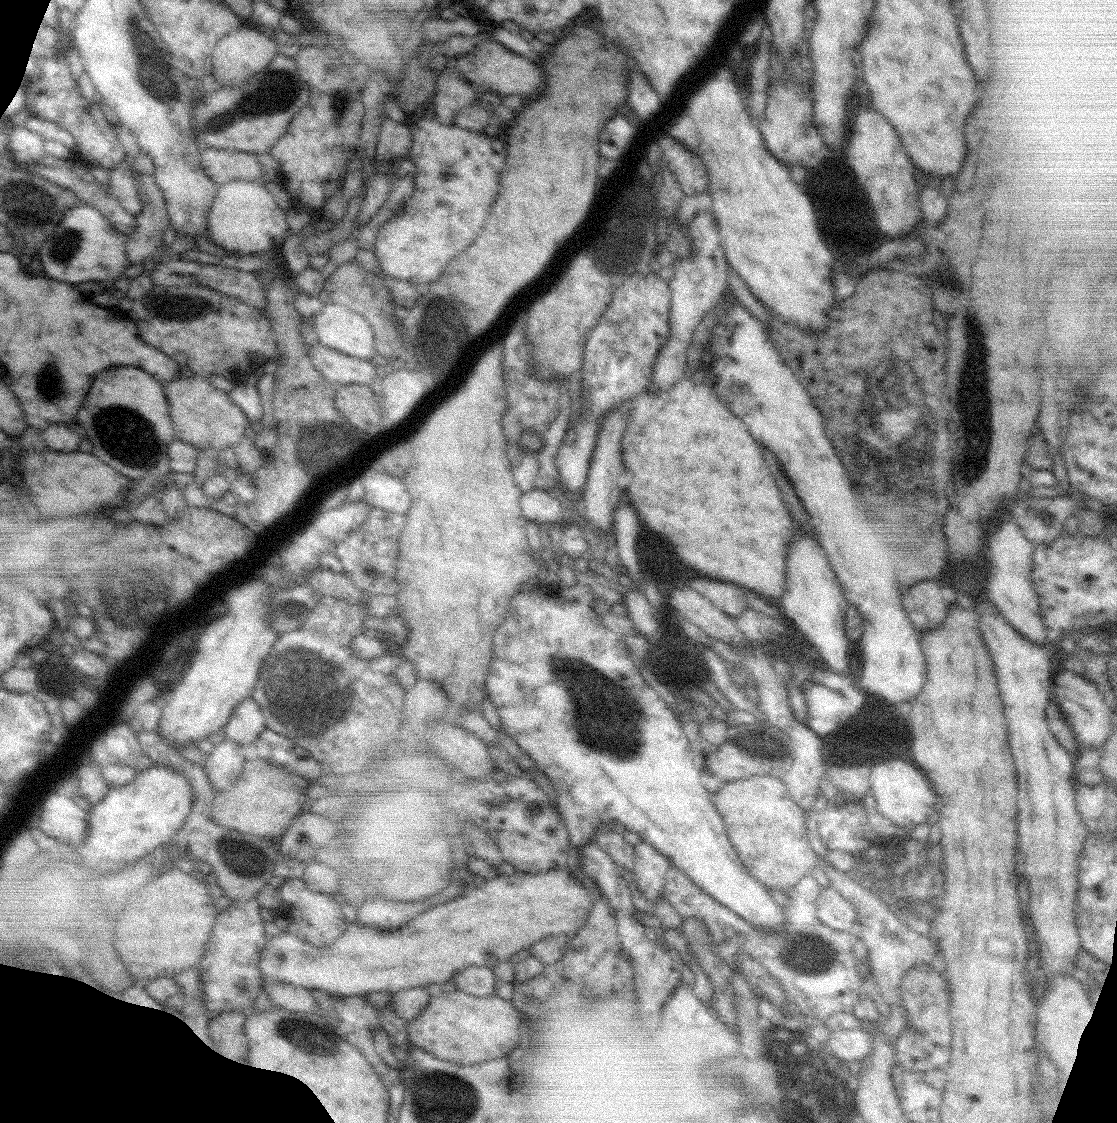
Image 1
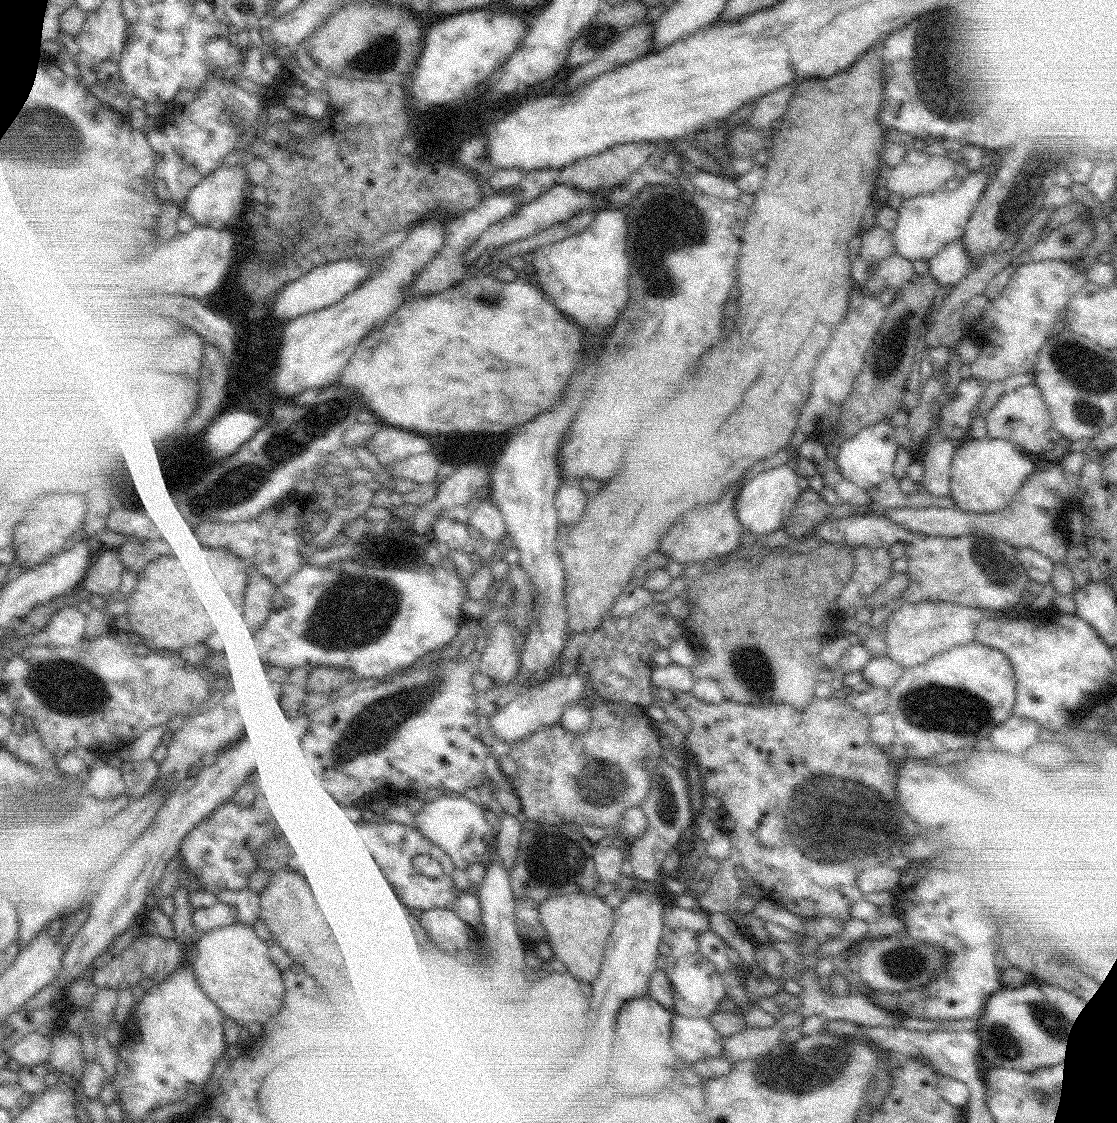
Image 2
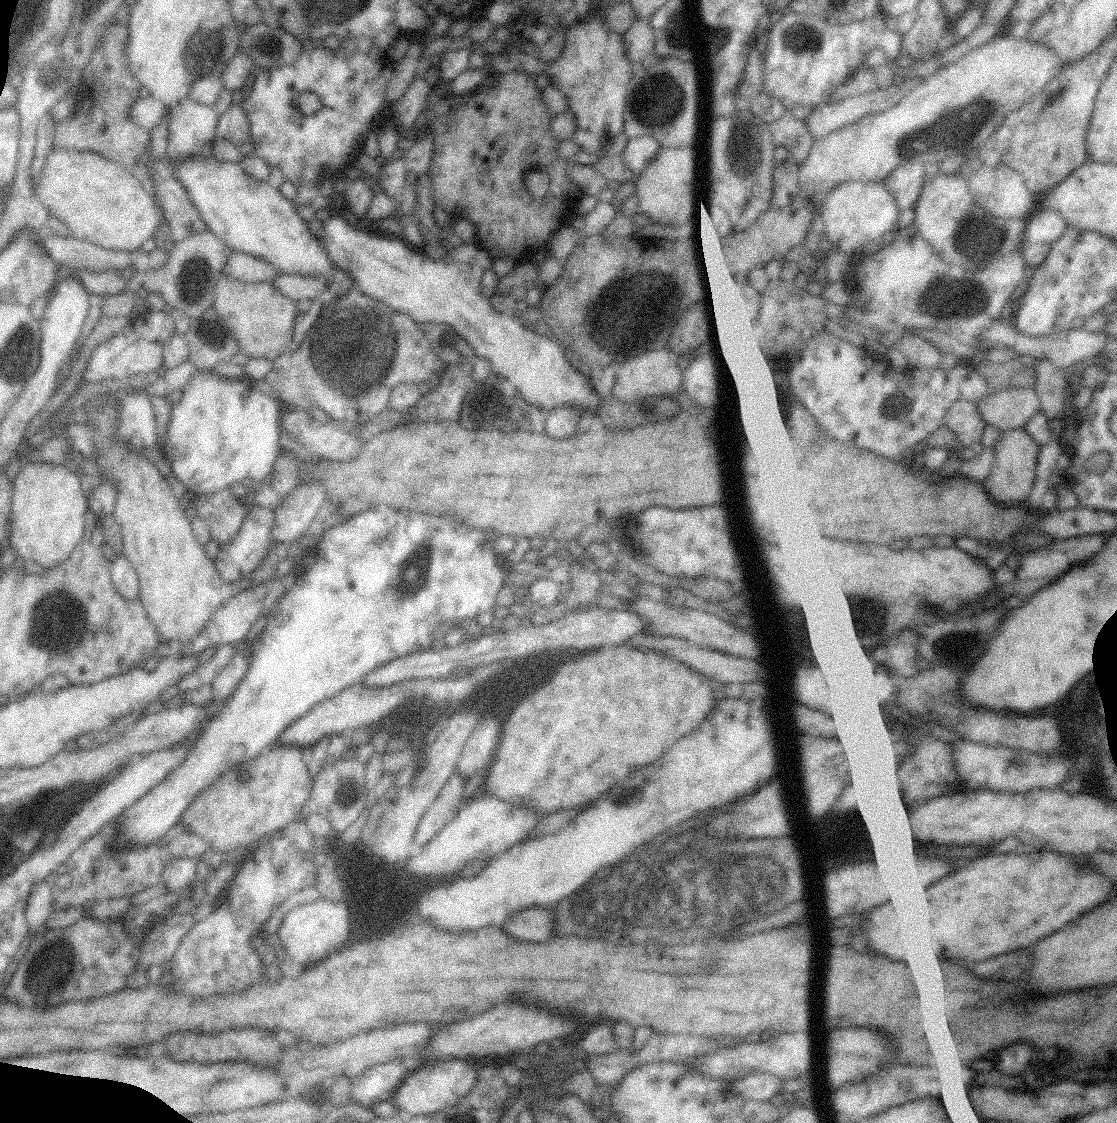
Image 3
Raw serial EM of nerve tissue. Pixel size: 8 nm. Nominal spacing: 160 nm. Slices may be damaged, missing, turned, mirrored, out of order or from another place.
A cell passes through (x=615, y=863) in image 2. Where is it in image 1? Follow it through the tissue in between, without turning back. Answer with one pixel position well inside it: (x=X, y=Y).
(x=225, y=761)

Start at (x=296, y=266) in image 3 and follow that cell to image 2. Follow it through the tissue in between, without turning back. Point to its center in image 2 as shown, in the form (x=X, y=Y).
(x=641, y=1060)

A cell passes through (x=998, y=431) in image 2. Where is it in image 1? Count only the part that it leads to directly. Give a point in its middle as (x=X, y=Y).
(x=220, y=165)

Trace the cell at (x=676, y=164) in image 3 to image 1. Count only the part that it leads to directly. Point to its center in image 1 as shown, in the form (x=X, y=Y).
(x=204, y=416)

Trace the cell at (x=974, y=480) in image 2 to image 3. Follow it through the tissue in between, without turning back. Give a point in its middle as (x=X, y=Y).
(x=860, y=215)

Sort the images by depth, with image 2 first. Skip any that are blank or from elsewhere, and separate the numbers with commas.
2, 1, 3

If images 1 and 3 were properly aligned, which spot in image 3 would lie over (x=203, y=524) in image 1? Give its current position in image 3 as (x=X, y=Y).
(x=577, y=174)

